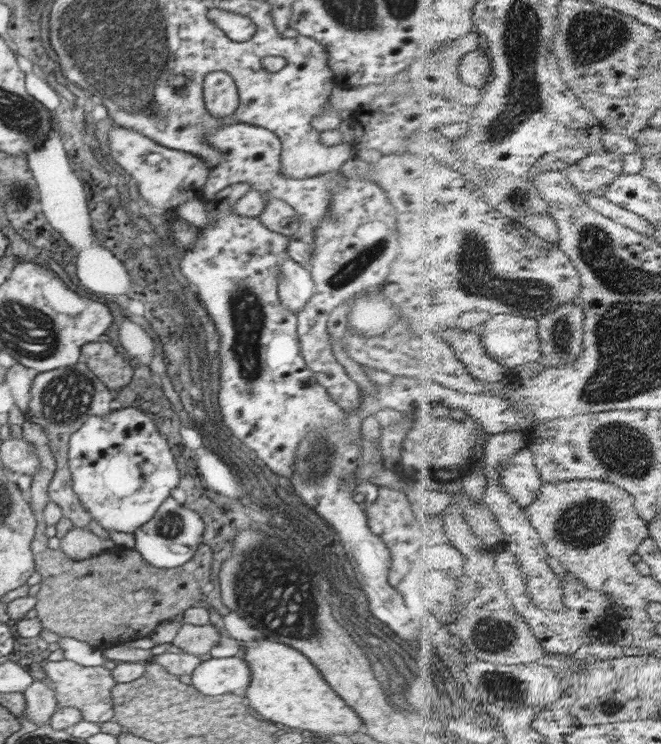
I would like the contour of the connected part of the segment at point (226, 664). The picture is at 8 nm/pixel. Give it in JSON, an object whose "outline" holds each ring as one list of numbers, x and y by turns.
{"outline":[[240,655,201,661,191,677,191,684,203,695,239,698,244,698,252,679,246,660]]}

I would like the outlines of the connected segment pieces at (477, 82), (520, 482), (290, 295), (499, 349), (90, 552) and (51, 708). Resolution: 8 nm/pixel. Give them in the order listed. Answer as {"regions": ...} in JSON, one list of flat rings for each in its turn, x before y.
{"regions":[[[479,48,462,59,462,78,470,85,486,88,493,78,493,61,490,53]],[[529,447,518,450,518,454,504,464,502,483,513,499,526,509,539,498,545,480]],[[284,255,280,261,277,291,284,307,294,314,300,313,314,295,314,282,309,269]],[[499,314,493,315,492,320,483,328,482,340,488,353,509,370,515,371,518,366,525,366,532,362,542,363,545,353,540,336,540,320,536,317,524,315]],[[72,528,60,540,60,550,73,560,84,560,111,549,114,541,103,539,86,528]],[[33,679,23,692,26,701,25,716,38,727,49,724,50,717,58,709,56,691,42,679]]]}

